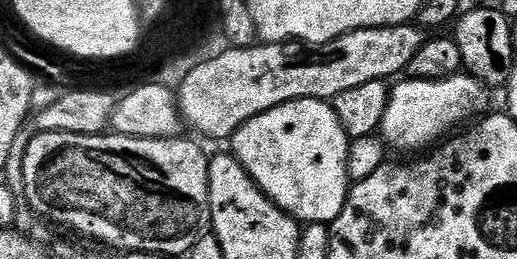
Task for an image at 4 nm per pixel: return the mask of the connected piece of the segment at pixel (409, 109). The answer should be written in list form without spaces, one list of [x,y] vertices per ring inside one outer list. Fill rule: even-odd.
[[[470,73],[450,74],[447,78],[408,77],[406,81],[394,83],[381,125],[381,137],[392,151],[426,151],[434,147],[444,136],[462,127],[464,125],[462,122],[466,118],[474,119],[488,109],[486,108],[488,87]]]

